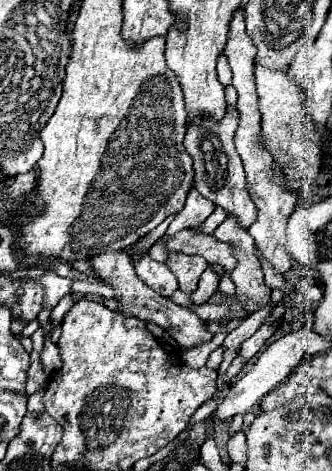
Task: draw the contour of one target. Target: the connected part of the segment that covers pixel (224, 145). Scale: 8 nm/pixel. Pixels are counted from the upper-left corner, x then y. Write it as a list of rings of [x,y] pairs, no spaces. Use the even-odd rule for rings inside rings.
[[[233,106],[227,108],[225,118],[215,124],[215,120],[195,120],[191,128],[187,128],[185,134],[185,148],[193,156],[193,168],[195,168],[195,190],[209,198],[213,204],[221,206],[227,216],[237,218],[237,224],[241,228],[249,228],[255,222],[257,208],[247,192],[247,180],[245,180],[245,170],[241,164],[239,154],[235,152],[233,146],[233,134],[237,130],[237,110]]]

